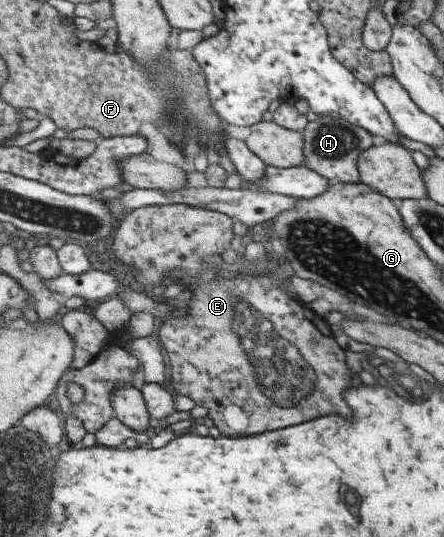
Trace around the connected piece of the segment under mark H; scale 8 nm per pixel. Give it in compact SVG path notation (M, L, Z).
M324 115L310 121L302 132L305 142L303 165L334 182L361 182L358 159L360 153L375 145L375 136L364 127L351 123L339 115Z

